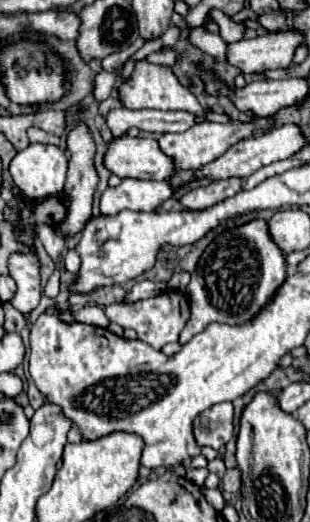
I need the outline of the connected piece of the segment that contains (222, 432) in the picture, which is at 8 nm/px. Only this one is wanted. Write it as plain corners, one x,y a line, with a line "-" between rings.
221,402
201,412
193,426
197,444
211,446
215,450
225,446
233,438
233,418
235,418
235,412
231,402

